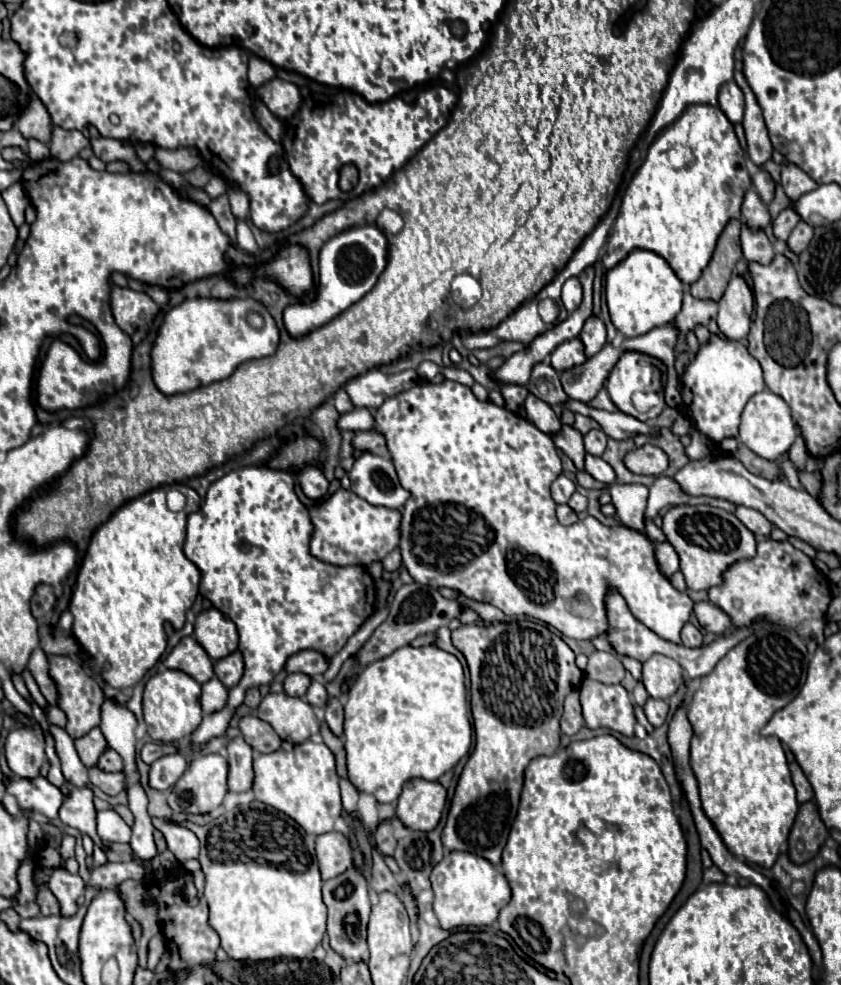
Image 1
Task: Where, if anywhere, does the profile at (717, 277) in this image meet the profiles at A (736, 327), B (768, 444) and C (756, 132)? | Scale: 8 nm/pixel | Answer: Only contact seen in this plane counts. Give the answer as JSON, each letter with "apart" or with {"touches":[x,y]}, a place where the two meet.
{"A":{"touches":[726,288]},"B":"apart","C":"apart"}

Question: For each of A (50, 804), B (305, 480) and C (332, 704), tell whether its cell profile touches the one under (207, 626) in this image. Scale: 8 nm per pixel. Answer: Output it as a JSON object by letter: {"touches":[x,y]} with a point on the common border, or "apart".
{"A":"apart","B":"apart","C":"apart"}

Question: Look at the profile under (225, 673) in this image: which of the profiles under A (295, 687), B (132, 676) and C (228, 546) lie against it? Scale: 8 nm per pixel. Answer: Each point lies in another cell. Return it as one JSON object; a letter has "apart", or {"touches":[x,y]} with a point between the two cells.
{"A":"apart","B":"apart","C":{"touches":[243,669]}}

